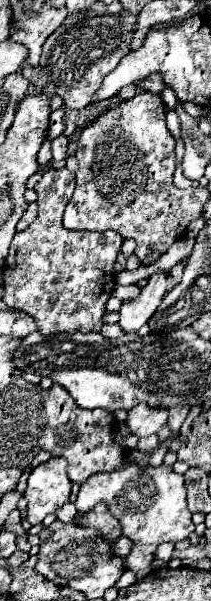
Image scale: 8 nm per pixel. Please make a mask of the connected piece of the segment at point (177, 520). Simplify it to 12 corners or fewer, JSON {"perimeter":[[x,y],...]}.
{"perimeter":[[164,463],[94,473],[76,511],[98,503],[134,541],[126,569],[194,531],[184,477]]}

